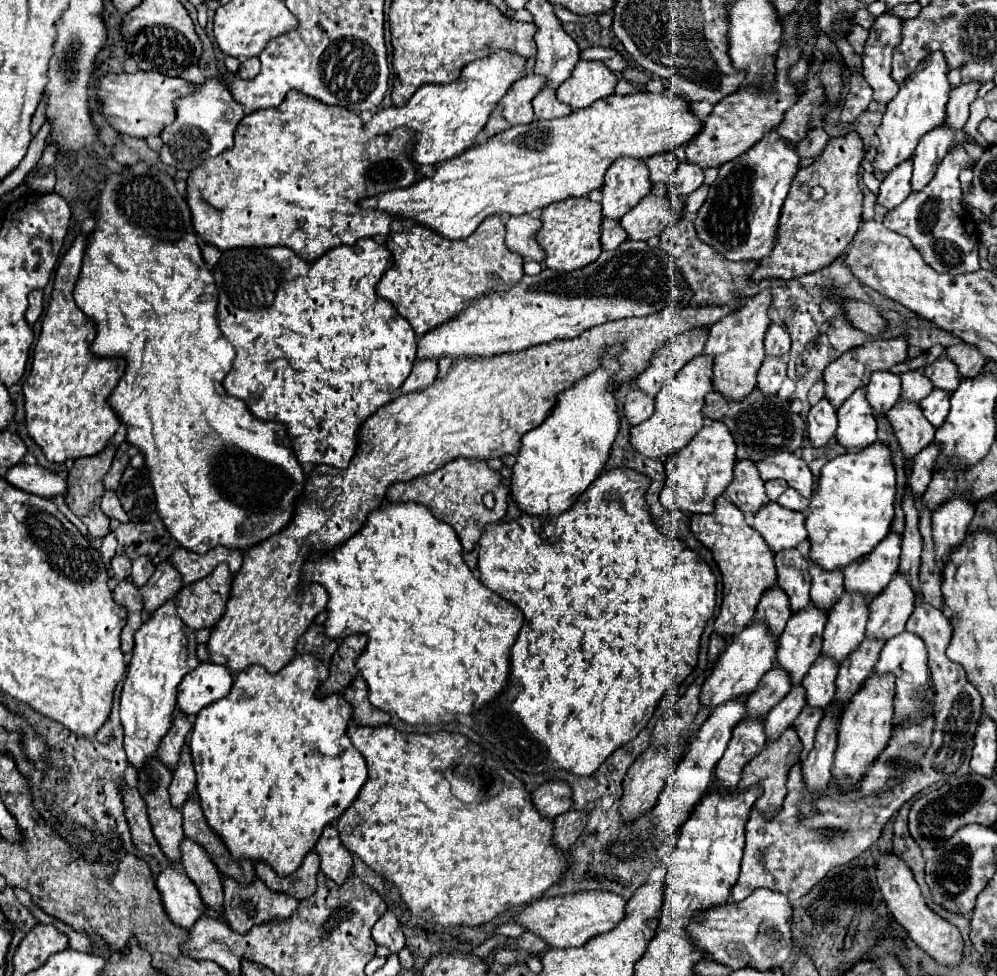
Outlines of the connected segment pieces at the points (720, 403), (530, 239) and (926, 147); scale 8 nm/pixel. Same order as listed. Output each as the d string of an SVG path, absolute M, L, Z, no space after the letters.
M710 392L704 398L702 416L710 420L720 420L728 426L734 442L736 442L736 460L752 460L758 462L764 456L774 456L780 452L800 452L800 444L804 440L804 420L798 414L788 412L790 402L780 402L778 396L772 396L772 400L760 400L760 392L752 392L748 400L742 400L740 404L726 404L726 400L720 400L716 392Z
M538 214L512 216L506 222L506 246L520 254L522 258L532 258L536 262L544 262L544 250L536 242L536 232L540 230Z
M942 124L940 128L936 128L936 132L928 132L928 136L924 136L924 140L920 140L914 156L912 156L912 192L920 192L934 176L940 160L944 154L948 154L948 146L952 142L956 132L952 132L946 124Z

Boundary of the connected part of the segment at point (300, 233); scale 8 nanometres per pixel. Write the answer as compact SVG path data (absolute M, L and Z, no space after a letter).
M288 92L288 96L284 98L284 102L276 108L268 108L268 110L256 110L248 116L244 116L234 132L234 146L228 152L222 152L216 158L208 158L204 160L196 170L190 172L188 176L188 192L186 192L186 200L188 206L192 210L192 220L194 220L194 230L196 234L210 246L216 246L218 250L226 252L232 248L262 248L262 246L286 246L292 248L292 252L296 252L300 258L304 258L306 262L314 262L316 258L320 258L322 254L326 254L328 250L342 246L342 244L356 244L356 240L360 238L372 238L376 234L388 234L390 232L390 222L394 220L390 214L384 214L380 210L364 210L358 206L360 198L366 196L376 196L380 192L388 192L388 190L396 190L396 188L408 188L412 182L418 180L416 174L416 164L412 164L410 156L408 156L408 148L412 146L412 138L414 132L408 128L396 128L392 134L386 136L364 136L362 130L362 120L354 114L348 112L344 108L332 108L326 104L320 104L318 100L308 100L308 96L300 96L300 92Z

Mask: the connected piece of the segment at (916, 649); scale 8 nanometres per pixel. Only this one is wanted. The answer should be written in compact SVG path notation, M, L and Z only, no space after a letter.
M902 632L900 636L894 636L888 640L880 652L880 660L874 668L876 674L894 674L896 686L894 686L894 716L892 716L892 728L902 726L904 720L910 720L912 724L924 722L932 708L926 702L926 694L930 692L930 670L928 670L928 652L924 648L924 642L918 636L912 636L908 632Z

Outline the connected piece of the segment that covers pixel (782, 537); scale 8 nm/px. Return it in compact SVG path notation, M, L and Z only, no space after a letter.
M770 502L754 516L752 528L760 532L768 548L776 554L796 548L802 540L806 540L808 534L804 532L804 516L806 514L802 512L788 512L776 502Z

